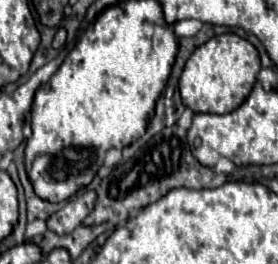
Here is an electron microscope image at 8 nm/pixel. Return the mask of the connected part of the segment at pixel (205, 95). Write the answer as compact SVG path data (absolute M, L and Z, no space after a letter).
M222 34L210 38L206 44L196 48L192 60L184 66L180 76L180 94L184 106L192 112L212 112L226 114L236 110L250 94L256 76L260 72L258 50L244 38L236 34Z

